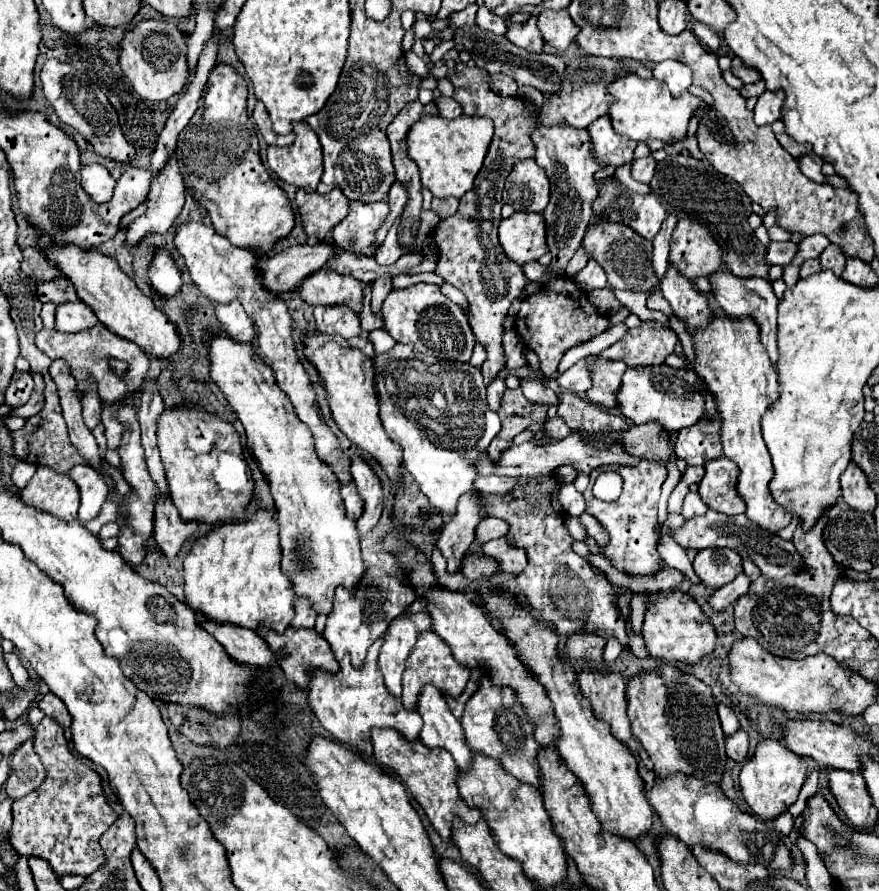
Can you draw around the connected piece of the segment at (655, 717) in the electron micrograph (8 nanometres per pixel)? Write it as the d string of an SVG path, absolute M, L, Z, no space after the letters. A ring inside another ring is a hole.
M662 665L658 671L644 671L632 677L628 681L626 697L628 697L628 717L632 723L632 733L634 737L640 739L642 747L650 755L656 777L666 779L674 773L684 773L716 785L722 781L728 757L724 753L724 731L716 715L716 699L708 685L704 685L700 679L692 675L678 671L676 667Z

